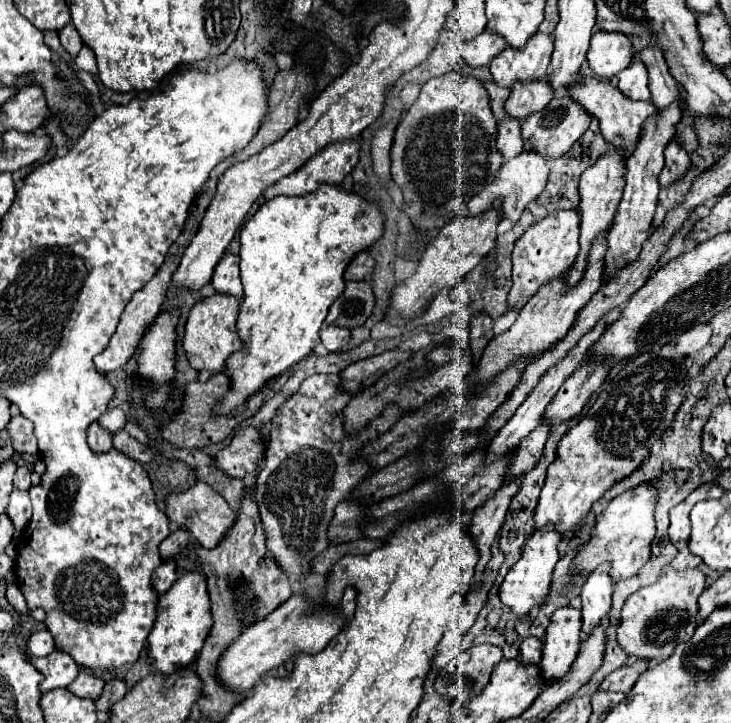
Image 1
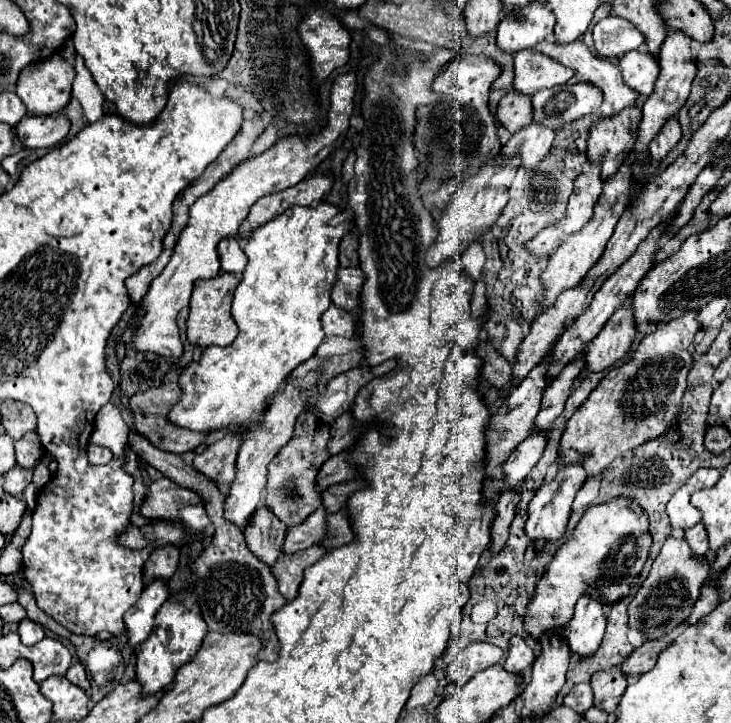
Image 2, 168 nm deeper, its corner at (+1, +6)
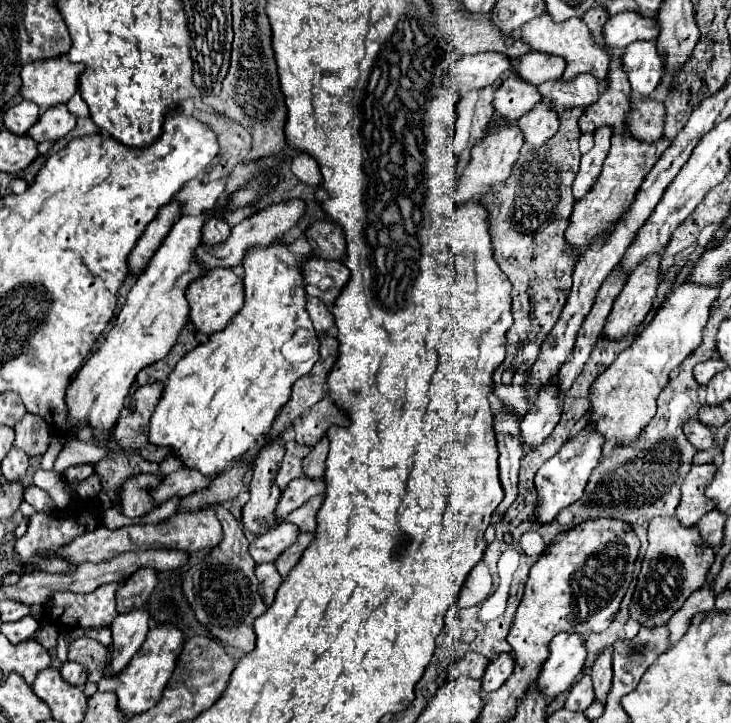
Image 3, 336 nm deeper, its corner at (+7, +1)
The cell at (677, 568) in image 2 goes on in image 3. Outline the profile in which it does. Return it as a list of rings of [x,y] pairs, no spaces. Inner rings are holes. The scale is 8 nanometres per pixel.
[[[655,516],[647,528],[649,548],[645,552],[641,572],[637,578],[637,588],[629,606],[631,618],[647,628],[657,628],[667,624],[667,620],[681,610],[685,600],[705,584],[707,572],[715,560],[715,552],[703,546],[699,530],[685,528],[679,518]]]

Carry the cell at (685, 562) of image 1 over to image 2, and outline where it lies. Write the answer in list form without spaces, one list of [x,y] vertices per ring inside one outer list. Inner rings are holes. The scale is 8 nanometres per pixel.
[[[697,523],[697,525],[691,527],[691,529],[685,529],[685,531],[683,531],[683,537],[685,537],[685,541],[689,543],[689,547],[693,549],[693,553],[697,553],[697,555],[703,557],[703,555],[709,551],[707,533],[705,533],[703,523]]]

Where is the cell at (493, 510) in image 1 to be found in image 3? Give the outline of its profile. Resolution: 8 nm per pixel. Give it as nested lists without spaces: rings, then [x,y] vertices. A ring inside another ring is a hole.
[[[553,378],[531,400],[531,408],[521,420],[521,436],[525,440],[525,446],[529,448],[539,446],[553,432],[559,418],[561,418],[559,390],[555,390],[555,378]]]

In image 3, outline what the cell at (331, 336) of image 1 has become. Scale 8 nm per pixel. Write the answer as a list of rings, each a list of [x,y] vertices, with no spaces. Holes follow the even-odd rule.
[[[307,296],[307,312],[313,320],[315,332],[317,334],[327,334],[329,328],[333,326],[333,316],[329,312],[329,308],[315,296]]]

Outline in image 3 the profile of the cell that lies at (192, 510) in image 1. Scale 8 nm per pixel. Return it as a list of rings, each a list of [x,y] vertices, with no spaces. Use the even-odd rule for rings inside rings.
[[[135,474],[131,478],[127,478],[121,488],[119,488],[119,510],[127,516],[127,518],[139,518],[143,514],[147,514],[153,506],[151,496],[149,496],[149,488],[157,486],[157,476],[155,474]]]

